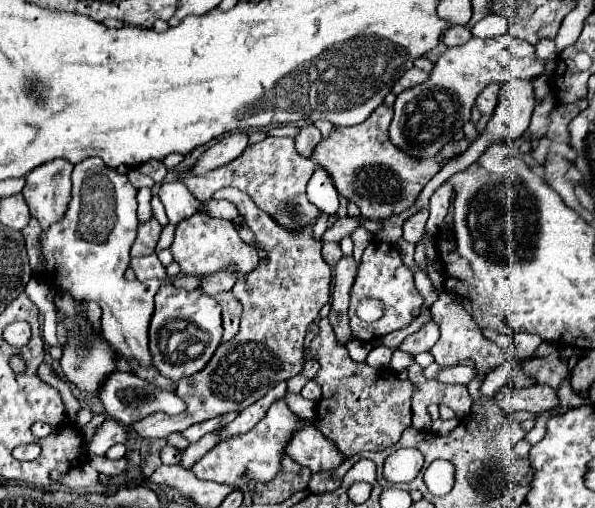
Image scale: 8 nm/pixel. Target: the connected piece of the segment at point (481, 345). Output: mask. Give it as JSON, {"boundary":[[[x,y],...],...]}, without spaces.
{"boundary":[[[440,293],[438,301],[430,307],[430,311],[432,311],[434,323],[440,327],[440,339],[436,341],[434,349],[430,351],[434,355],[436,363],[454,365],[454,363],[458,363],[462,359],[474,359],[476,369],[480,373],[480,379],[484,379],[484,375],[488,371],[502,365],[506,359],[516,357],[514,351],[502,351],[494,341],[486,339],[482,335],[482,329],[472,321],[472,317],[468,317],[468,313],[464,313],[464,309],[460,309],[460,305],[456,305],[456,301],[452,301],[452,297],[448,297],[446,293]]]}

